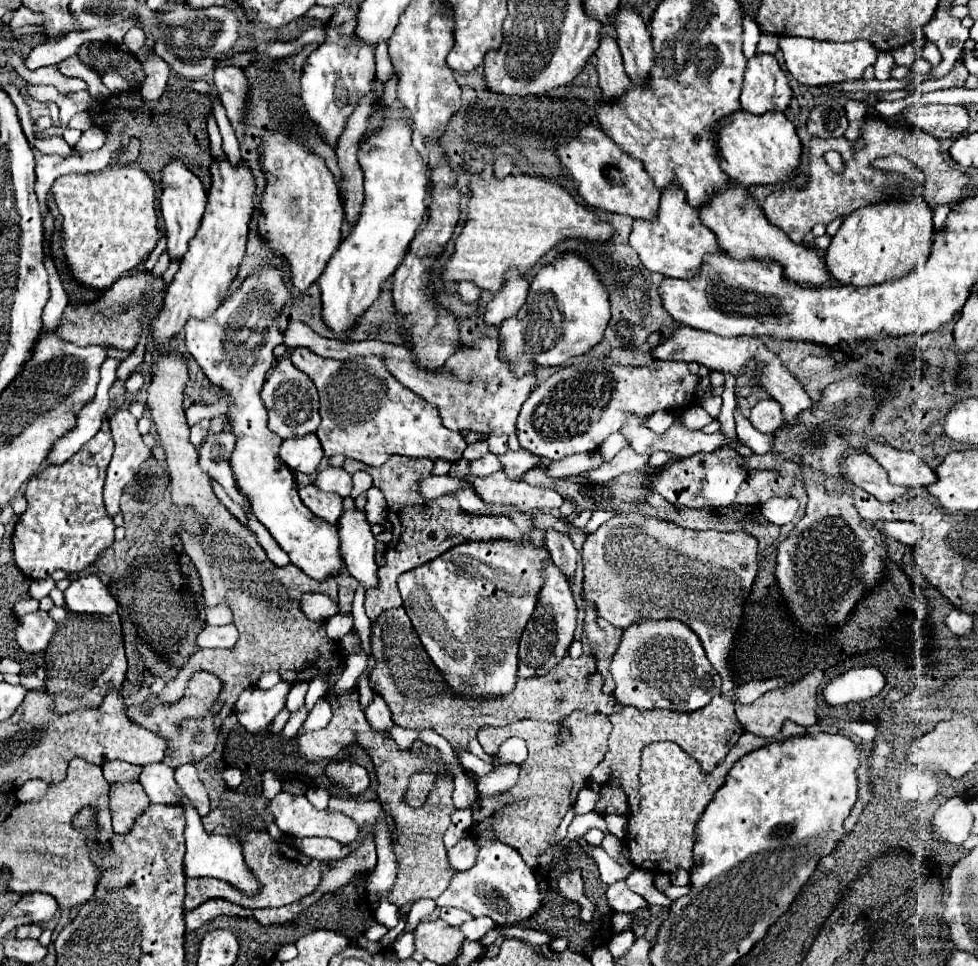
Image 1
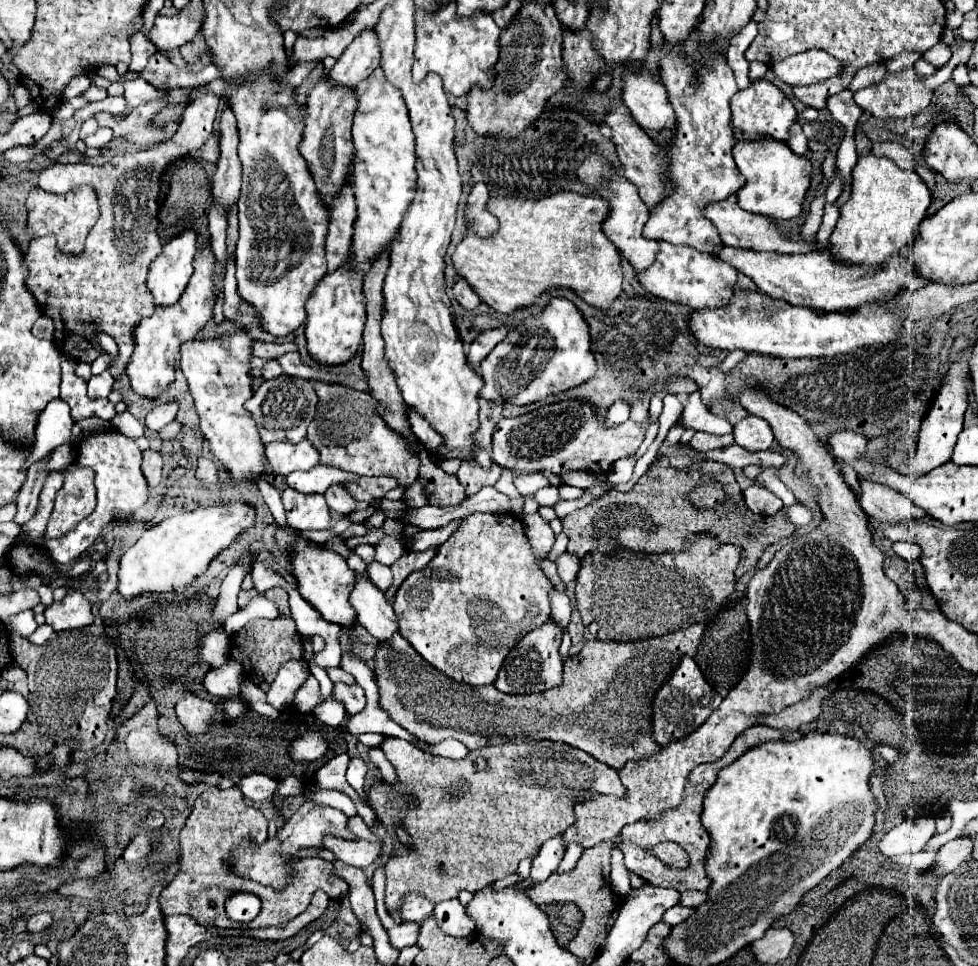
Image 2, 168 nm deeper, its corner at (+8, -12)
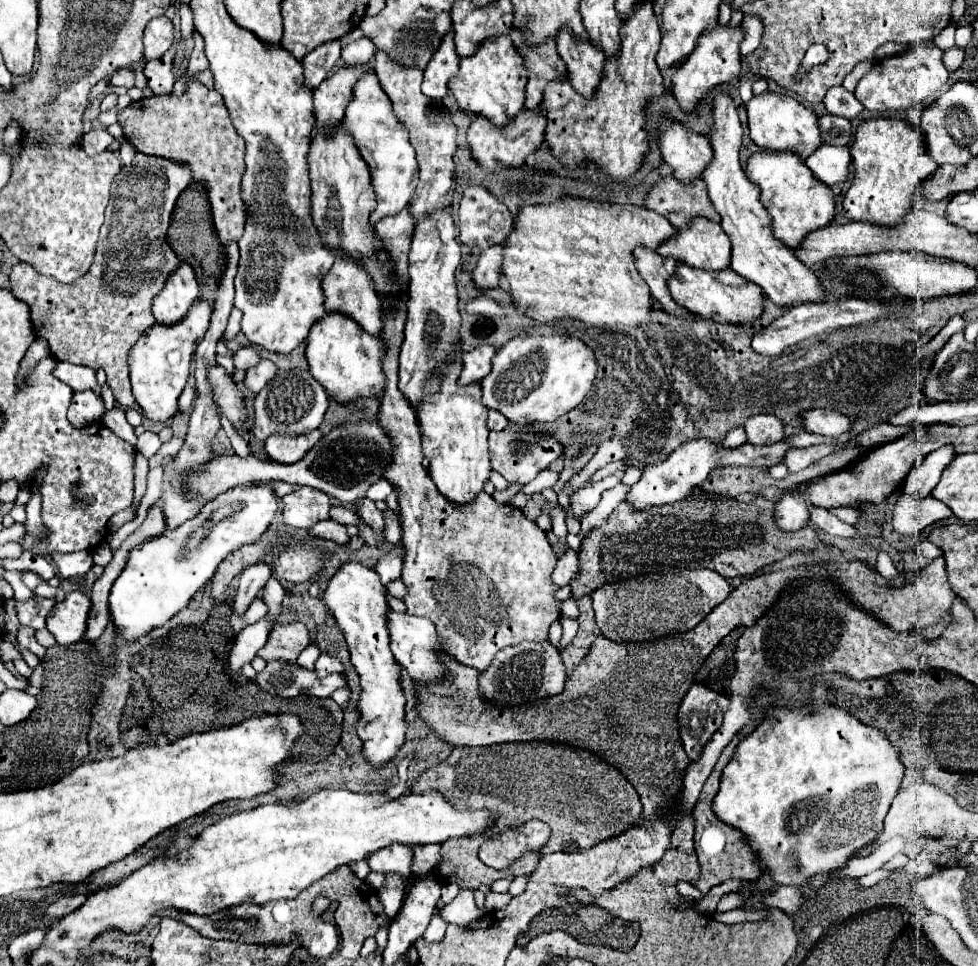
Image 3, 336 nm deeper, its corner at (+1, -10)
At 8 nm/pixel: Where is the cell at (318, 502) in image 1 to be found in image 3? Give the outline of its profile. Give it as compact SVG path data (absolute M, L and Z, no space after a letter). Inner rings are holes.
M300 487L282 499L284 523L298 529L310 529L312 525L330 519L330 495L312 487Z

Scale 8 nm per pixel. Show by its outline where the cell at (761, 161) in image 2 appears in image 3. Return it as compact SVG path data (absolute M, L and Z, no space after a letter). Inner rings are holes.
M760 149L758 153L750 155L750 159L746 163L746 175L752 183L760 185L760 201L772 219L772 225L770 225L772 233L776 239L780 239L788 247L798 247L798 243L802 241L802 237L806 233L826 227L830 223L830 219L834 215L834 195L826 183L822 183L820 179L814 179L812 171L806 167L806 161L802 161L800 155L794 155L792 151L774 153L768 149Z

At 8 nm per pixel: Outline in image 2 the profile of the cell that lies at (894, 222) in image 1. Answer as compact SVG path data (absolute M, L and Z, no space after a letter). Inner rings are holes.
M873 153L861 155L853 167L851 197L841 207L839 221L829 239L831 253L847 263L865 263L871 267L881 265L891 253L913 243L931 199L931 191L913 169L901 169L891 159L875 157Z

